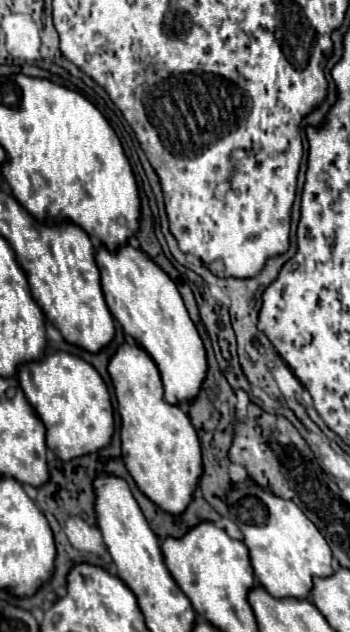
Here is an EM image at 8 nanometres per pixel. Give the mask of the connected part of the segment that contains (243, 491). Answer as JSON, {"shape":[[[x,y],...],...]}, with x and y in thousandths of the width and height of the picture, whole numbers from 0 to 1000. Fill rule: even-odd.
{"shape":[[[737,766],[669,769],[651,778],[657,820],[697,845],[697,861],[714,870],[726,911],[783,946],[880,946],[891,915],[937,915],[949,899],[949,870],[909,835],[823,791],[771,782]]]}

